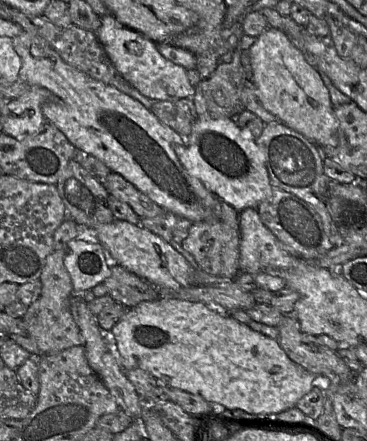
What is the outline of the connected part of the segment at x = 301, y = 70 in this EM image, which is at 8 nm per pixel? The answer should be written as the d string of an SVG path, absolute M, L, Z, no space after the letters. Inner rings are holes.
M267 27L249 49L249 56L250 82L263 108L318 147L335 147L338 144L338 120L330 94L320 73L296 44L283 32Z

